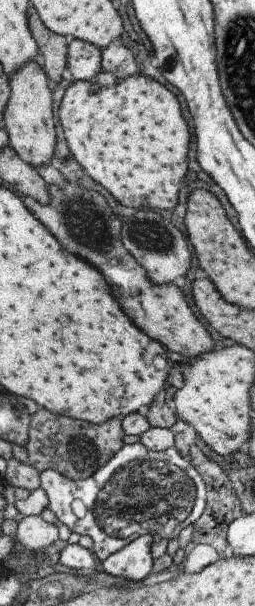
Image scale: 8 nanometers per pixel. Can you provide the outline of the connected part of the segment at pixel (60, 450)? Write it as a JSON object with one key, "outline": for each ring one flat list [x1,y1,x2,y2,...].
{"outline":[[40,408,30,416,27,441,24,446,28,462,39,473,46,469,57,470,62,476,72,480,88,478,122,448,121,417,110,418,100,424,86,424,82,420,72,420,56,416]]}

